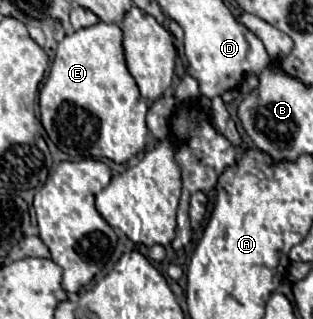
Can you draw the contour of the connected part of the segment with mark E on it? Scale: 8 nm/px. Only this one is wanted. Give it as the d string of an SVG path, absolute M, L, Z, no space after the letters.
M99 22L95 26L89 26L65 36L57 46L57 54L55 54L49 78L45 80L39 92L39 108L41 108L41 124L47 136L53 140L53 144L61 152L69 154L71 158L103 158L105 156L121 164L145 148L147 102L139 100L141 94L133 76L127 70L121 42L123 42L123 32L117 24Z

